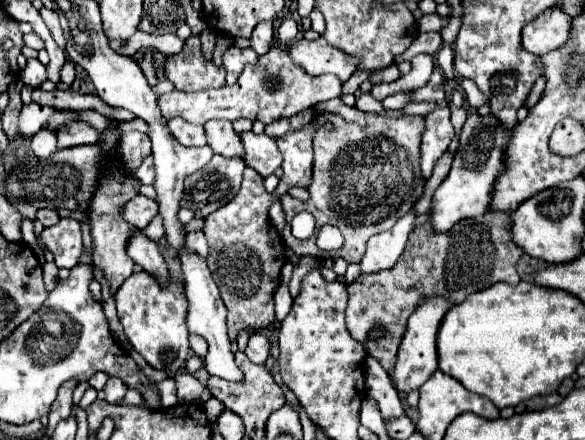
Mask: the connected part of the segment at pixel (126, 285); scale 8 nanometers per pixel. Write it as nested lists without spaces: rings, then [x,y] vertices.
[[[146,271],[132,273],[116,291],[116,309],[118,319],[124,327],[124,333],[132,347],[152,365],[162,369],[168,375],[176,375],[188,359],[188,329],[186,329],[186,311],[188,303],[184,301],[184,289],[172,279],[166,289],[160,289],[156,279]]]

